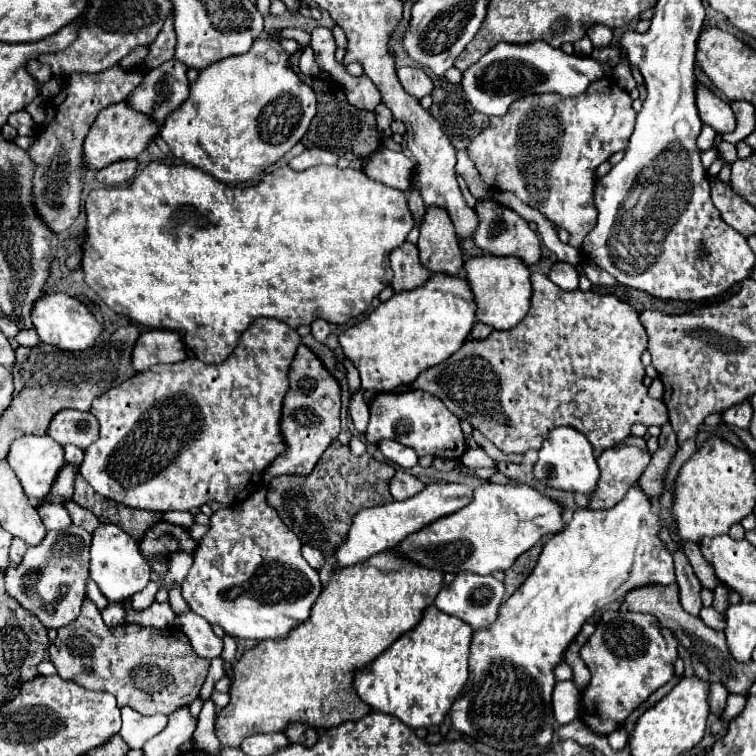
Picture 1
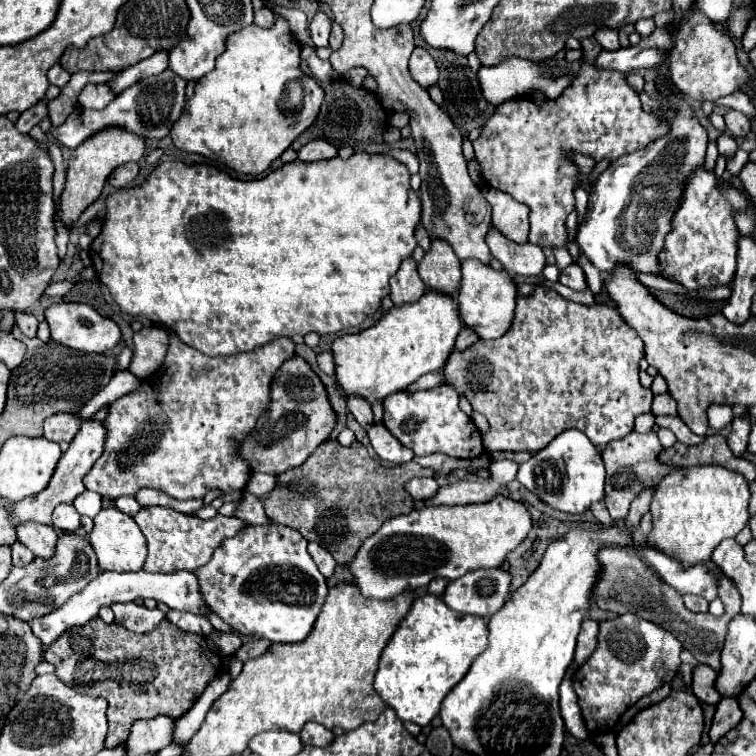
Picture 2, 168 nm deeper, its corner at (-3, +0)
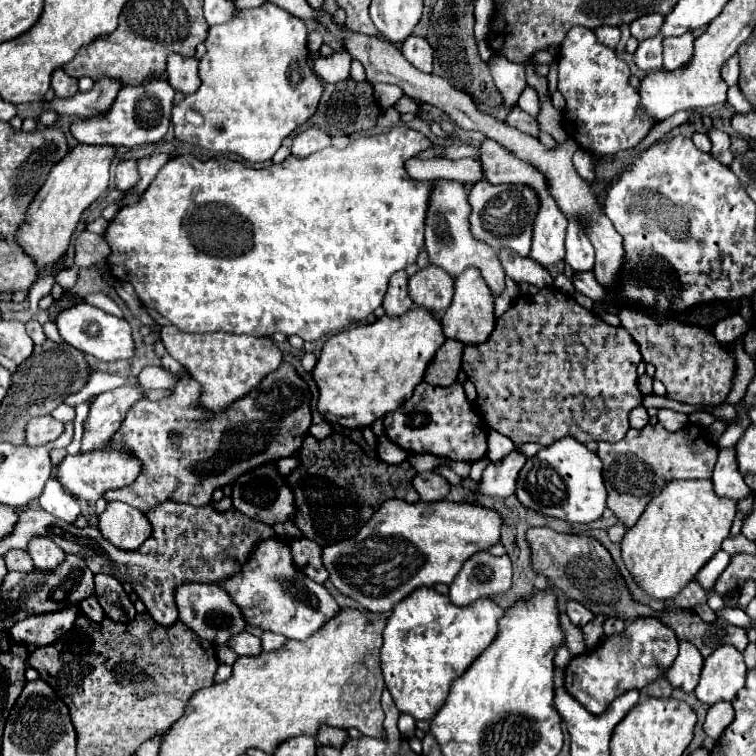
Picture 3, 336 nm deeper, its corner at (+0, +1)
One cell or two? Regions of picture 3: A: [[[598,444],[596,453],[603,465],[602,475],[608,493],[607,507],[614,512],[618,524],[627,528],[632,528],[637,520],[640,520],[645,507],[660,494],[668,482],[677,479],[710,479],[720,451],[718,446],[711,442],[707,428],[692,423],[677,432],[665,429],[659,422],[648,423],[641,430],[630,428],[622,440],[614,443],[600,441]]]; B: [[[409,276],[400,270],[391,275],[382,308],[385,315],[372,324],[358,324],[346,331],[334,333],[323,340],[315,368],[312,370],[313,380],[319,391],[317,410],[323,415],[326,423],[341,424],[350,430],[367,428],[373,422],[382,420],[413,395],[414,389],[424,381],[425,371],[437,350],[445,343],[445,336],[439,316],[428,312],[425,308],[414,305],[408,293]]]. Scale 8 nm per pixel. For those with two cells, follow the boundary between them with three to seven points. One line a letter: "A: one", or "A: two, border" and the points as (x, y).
A: one
B: two, border (414, 305), (400, 315), (385, 315)

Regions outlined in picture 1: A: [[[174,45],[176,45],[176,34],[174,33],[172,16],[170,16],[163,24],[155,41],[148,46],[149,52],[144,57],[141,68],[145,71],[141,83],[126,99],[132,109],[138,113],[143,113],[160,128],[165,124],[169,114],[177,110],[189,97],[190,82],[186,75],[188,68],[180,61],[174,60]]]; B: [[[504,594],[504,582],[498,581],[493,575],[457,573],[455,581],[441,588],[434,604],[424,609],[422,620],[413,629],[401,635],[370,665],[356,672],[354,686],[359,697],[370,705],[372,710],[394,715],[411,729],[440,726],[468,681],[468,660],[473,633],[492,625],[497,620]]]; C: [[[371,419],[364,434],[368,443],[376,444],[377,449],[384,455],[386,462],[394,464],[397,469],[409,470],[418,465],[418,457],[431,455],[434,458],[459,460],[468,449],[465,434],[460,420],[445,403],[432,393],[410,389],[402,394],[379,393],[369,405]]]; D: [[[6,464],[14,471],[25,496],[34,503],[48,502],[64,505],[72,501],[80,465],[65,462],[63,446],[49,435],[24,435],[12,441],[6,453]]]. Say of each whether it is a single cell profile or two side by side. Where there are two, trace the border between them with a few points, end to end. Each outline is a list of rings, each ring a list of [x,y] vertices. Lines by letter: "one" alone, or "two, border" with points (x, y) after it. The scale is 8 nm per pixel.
A: two, border (173, 59), (166, 60), (159, 66), (145, 71)
B: two, border (433, 604), (446, 614), (457, 616), (474, 630)
C: two, border (375, 443), (383, 438), (391, 438), (410, 446), (418, 456)
D: two, border (66, 462), (58, 470), (48, 492), (41, 499), (42, 502)

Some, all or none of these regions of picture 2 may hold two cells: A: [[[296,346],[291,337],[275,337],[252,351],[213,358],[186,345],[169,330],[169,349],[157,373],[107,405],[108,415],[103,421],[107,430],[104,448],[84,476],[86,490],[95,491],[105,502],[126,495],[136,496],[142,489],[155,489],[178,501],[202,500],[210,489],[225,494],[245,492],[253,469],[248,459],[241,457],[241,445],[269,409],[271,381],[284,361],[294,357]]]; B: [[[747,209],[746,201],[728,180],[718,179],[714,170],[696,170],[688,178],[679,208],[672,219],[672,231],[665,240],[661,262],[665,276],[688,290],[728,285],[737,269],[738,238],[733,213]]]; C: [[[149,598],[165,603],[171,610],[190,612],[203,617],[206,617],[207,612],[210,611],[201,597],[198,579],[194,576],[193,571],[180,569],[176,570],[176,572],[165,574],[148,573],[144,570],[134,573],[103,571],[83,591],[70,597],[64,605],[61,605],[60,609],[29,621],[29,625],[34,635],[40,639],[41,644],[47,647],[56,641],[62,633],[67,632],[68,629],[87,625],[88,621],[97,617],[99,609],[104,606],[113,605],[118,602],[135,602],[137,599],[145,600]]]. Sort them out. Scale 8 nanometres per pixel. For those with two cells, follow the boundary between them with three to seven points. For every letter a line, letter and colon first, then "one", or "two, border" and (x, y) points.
A: one
B: one
C: one

